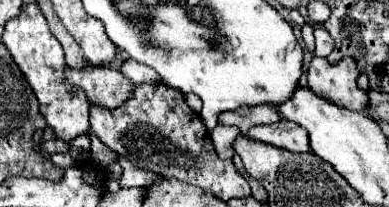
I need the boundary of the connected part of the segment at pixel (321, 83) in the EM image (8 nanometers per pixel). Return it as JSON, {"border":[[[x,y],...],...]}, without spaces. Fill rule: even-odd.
{"border":[[[314,57],[308,67],[308,85],[318,97],[342,109],[368,113],[368,91],[358,87],[358,75],[360,71],[354,59],[342,59],[332,65],[324,57]]]}

